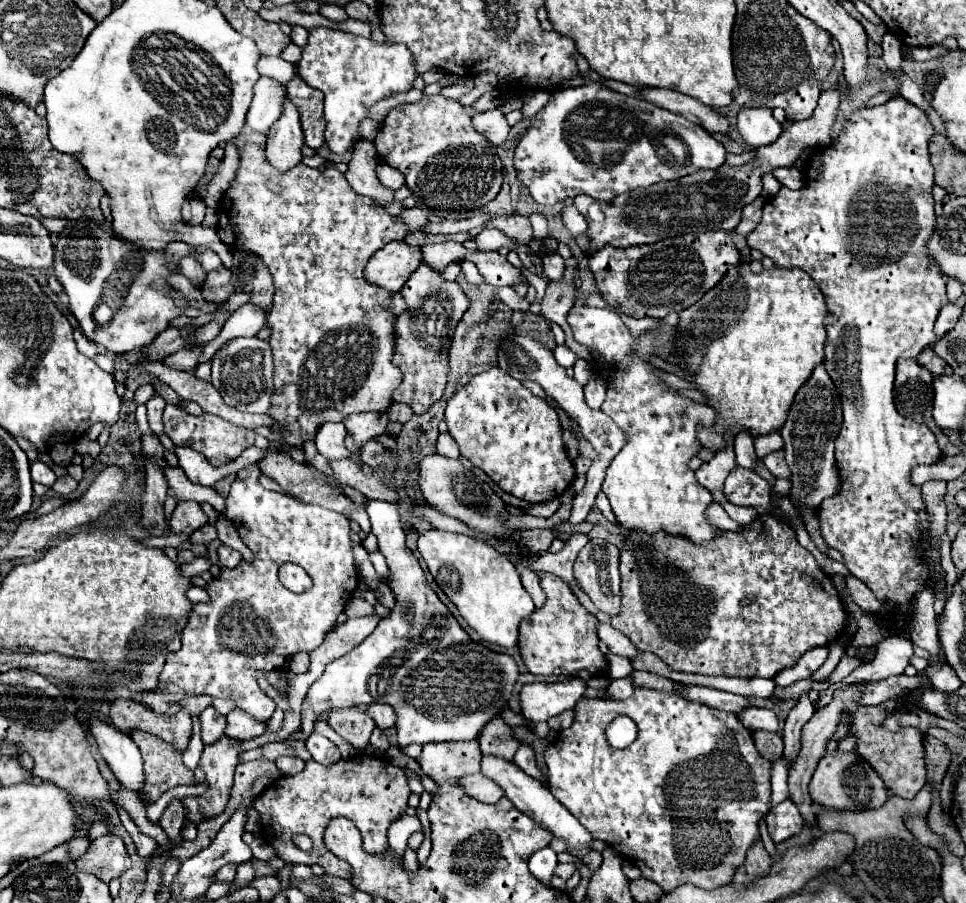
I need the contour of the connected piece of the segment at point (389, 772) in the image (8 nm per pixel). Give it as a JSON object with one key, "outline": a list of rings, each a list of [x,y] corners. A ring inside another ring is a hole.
{"outline":[[[357,754],[351,760],[341,760],[329,768],[309,760],[305,768],[295,776],[277,778],[253,804],[261,818],[263,838],[275,848],[277,856],[287,864],[319,864],[325,874],[351,880],[351,866],[331,854],[323,844],[323,834],[335,816],[349,818],[363,834],[363,848],[369,854],[385,854],[387,846],[387,830],[399,816],[403,816],[407,808],[407,798],[411,790],[399,766],[393,766],[385,756]],[[307,834],[313,840],[311,852],[301,852],[293,836]]]}

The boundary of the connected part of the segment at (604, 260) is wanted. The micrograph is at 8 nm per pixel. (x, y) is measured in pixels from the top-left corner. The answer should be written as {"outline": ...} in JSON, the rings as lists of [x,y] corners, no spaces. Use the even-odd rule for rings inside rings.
{"outline":[[[713,230],[703,234],[685,234],[667,238],[647,246],[613,248],[605,246],[589,256],[589,268],[595,278],[597,292],[615,310],[633,318],[665,318],[695,304],[709,288],[713,288],[731,264],[739,264],[741,256],[733,244],[731,232]]]}

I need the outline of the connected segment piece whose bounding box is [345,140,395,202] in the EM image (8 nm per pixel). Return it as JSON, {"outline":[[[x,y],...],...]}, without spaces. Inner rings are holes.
{"outline":[[[359,140],[353,148],[353,158],[349,162],[349,170],[345,174],[347,182],[357,194],[365,194],[375,200],[393,202],[393,190],[383,186],[375,174],[375,166],[379,164],[379,156],[375,146],[369,140]]]}

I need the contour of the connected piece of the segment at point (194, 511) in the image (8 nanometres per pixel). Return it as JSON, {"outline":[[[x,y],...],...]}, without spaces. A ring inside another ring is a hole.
{"outline":[[[183,500],[177,504],[177,508],[173,510],[173,516],[171,516],[171,530],[175,534],[181,534],[181,532],[187,532],[187,534],[193,534],[197,528],[205,526],[207,524],[207,514],[201,510],[201,506],[197,502],[191,502],[191,500]]]}

